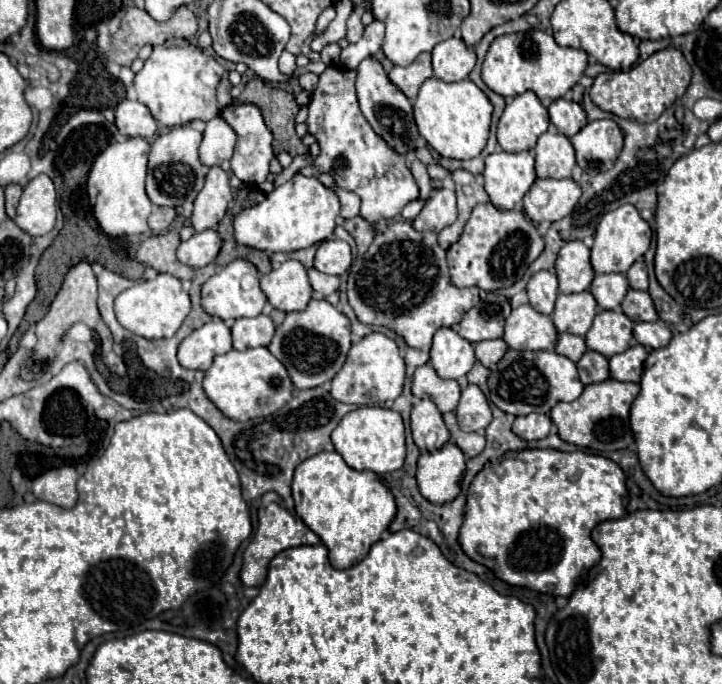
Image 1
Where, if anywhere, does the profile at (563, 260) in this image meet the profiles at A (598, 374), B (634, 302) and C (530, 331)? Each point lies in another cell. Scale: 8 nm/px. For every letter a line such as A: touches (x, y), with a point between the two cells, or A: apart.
A: apart
B: apart
C: apart

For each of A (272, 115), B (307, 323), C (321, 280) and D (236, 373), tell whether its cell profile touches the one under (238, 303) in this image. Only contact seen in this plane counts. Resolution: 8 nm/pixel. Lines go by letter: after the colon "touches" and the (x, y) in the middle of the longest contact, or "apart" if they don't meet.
A: apart
B: apart
C: apart
D: apart

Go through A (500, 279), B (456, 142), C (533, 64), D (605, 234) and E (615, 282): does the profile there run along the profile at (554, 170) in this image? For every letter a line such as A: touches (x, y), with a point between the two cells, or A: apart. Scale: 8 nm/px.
A: apart
B: apart
C: apart
D: apart
E: apart

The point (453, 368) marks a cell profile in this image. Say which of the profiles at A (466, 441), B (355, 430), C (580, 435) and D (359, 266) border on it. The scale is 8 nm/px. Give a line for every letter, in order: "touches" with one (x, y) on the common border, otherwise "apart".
A: apart
B: apart
C: apart
D: touches (437, 330)

